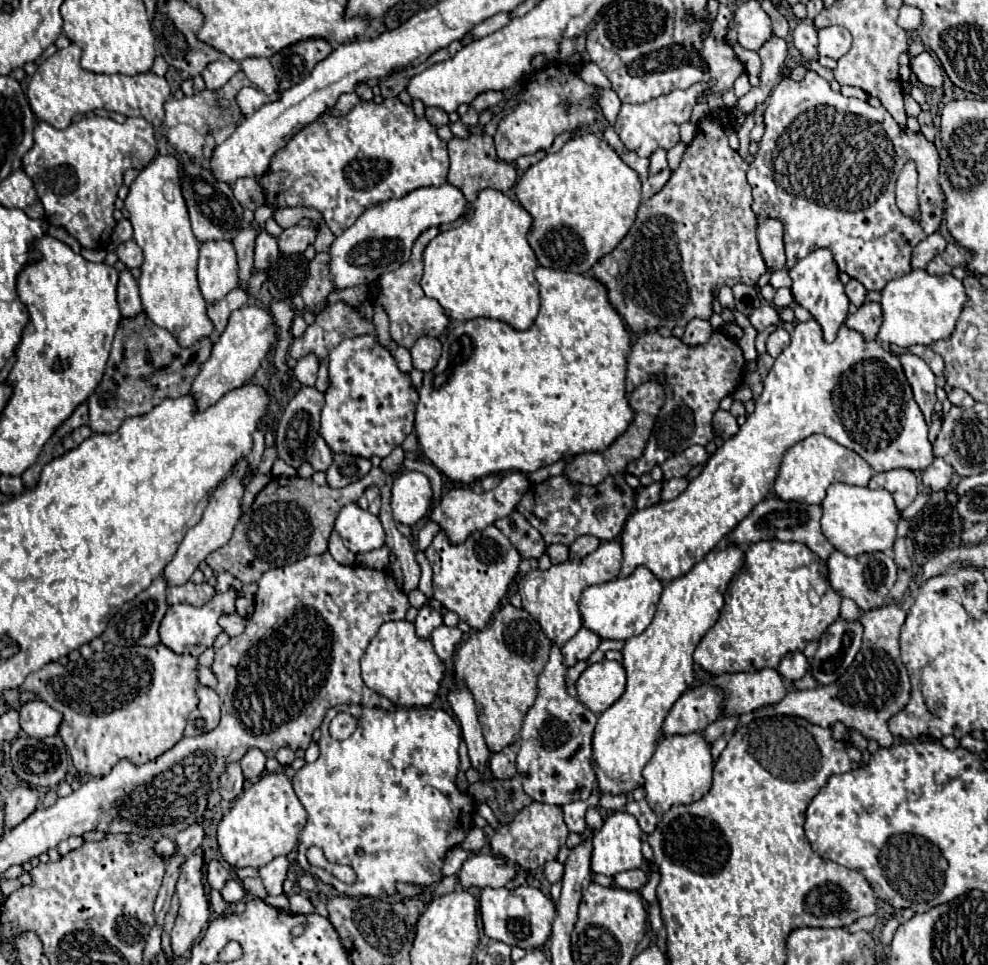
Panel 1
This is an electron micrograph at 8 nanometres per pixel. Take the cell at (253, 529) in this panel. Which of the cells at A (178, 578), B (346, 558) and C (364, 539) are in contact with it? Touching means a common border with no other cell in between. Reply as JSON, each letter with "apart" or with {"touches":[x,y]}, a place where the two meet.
{"A":{"touches":[227,541]},"B":{"touches":[327,539]},"C":{"touches":[340,510]}}

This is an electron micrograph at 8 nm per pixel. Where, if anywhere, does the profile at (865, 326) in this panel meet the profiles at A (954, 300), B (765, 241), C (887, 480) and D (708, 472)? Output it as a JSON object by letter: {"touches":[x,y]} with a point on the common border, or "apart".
{"A":{"touches":[881,321]},"B":"apart","C":"apart","D":{"touches":[859,331]}}

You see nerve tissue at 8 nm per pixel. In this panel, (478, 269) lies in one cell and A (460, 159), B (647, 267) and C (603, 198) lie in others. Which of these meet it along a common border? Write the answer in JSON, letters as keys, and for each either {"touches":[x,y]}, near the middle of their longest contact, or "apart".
{"A":{"touches":[491,188]},"B":"apart","C":{"touches":[529,229]}}

